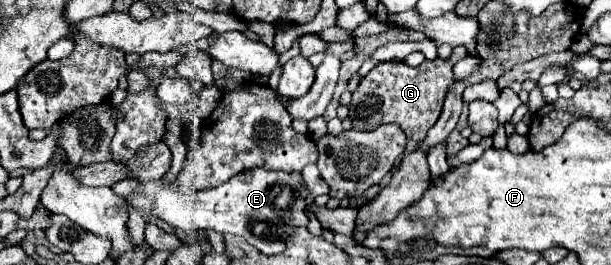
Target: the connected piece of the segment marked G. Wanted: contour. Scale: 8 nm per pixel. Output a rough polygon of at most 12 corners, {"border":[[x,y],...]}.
{"border":[[377,64],[353,92],[349,118],[371,132],[395,122],[423,142],[439,120],[453,64]]}

